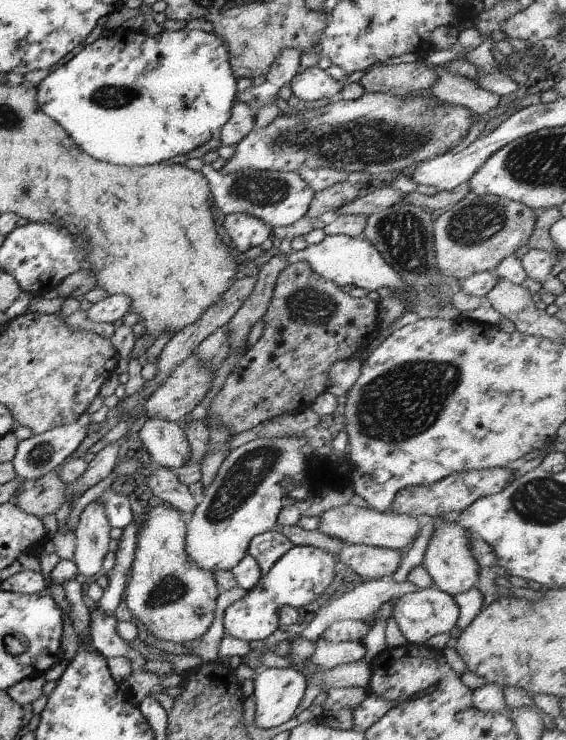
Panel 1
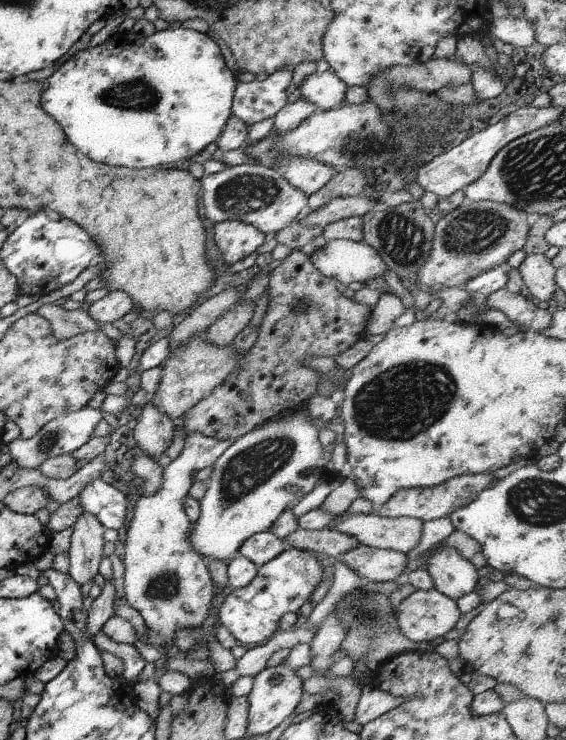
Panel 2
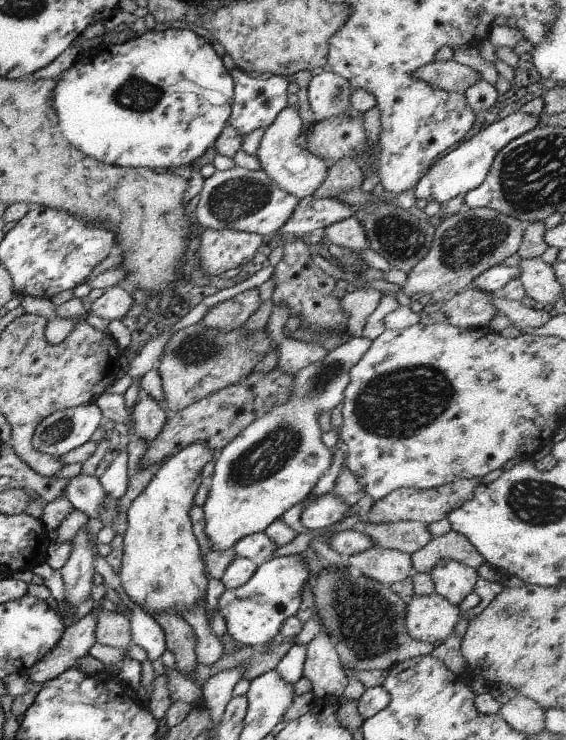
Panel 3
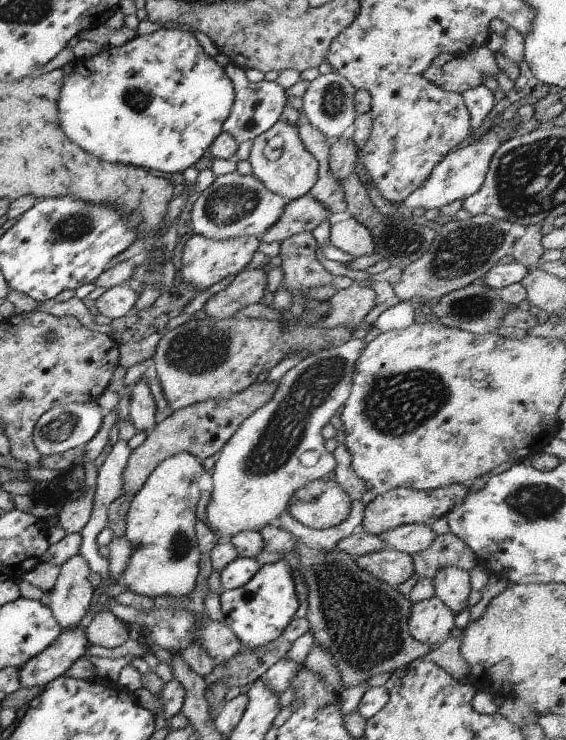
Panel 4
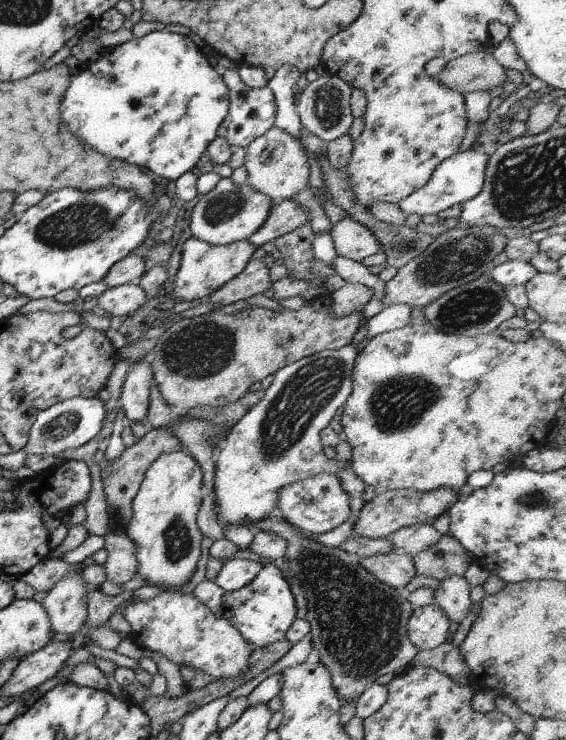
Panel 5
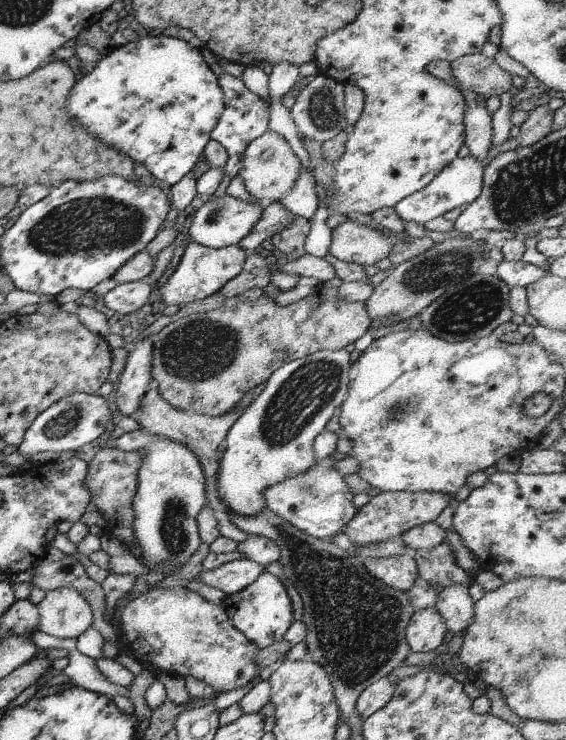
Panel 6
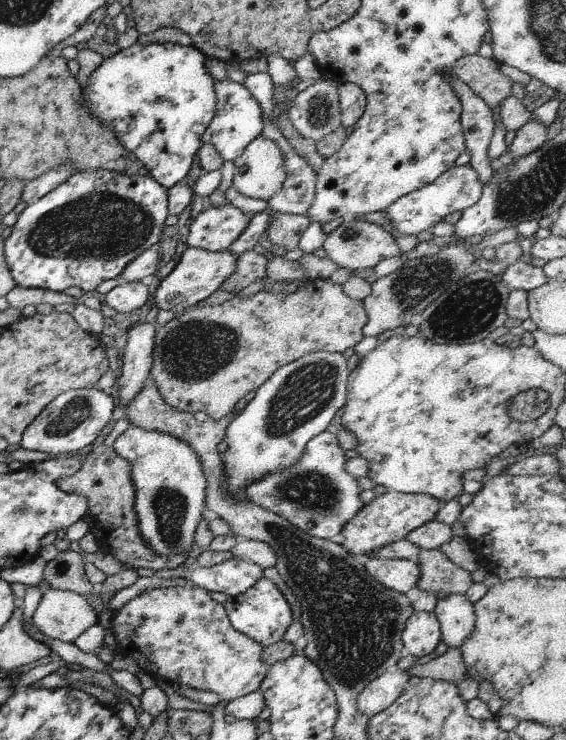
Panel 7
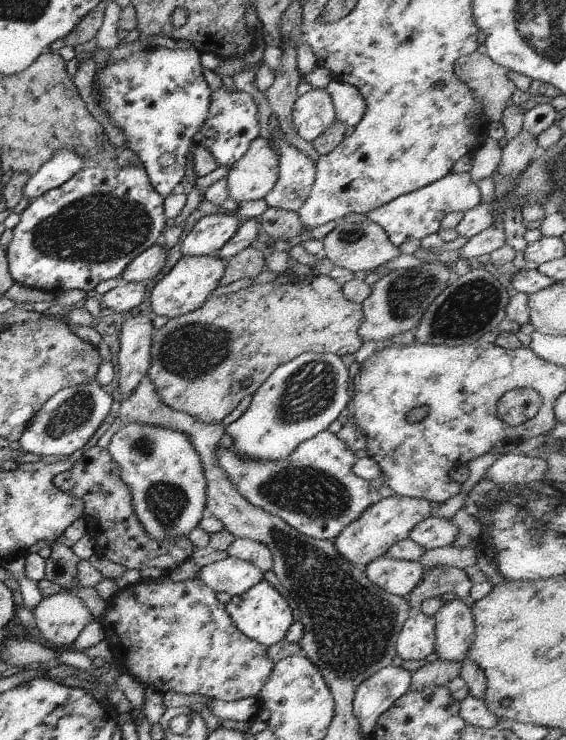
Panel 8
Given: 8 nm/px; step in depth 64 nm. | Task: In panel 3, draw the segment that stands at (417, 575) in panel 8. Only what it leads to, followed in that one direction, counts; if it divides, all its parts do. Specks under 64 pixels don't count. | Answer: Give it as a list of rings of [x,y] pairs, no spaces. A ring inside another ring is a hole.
[[[377,546],[345,560],[356,572],[390,586],[406,579],[413,568],[410,554]]]

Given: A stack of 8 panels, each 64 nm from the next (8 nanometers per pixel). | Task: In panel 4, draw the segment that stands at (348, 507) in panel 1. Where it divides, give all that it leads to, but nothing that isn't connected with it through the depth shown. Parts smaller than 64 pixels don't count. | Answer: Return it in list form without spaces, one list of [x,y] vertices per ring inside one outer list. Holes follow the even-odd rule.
[[[410,523],[386,530],[380,534],[379,538],[386,542],[389,549],[412,556],[430,548],[436,536],[436,532],[430,528],[430,525]]]

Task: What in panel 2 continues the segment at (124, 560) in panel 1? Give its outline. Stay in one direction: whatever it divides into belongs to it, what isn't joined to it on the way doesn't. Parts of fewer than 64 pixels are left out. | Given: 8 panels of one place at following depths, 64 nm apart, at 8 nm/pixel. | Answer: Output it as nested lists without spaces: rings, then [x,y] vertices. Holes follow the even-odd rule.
[[[108,580],[102,586],[100,596],[94,599],[92,607],[88,610],[88,618],[86,618],[86,636],[94,642],[96,632],[101,630],[104,622],[114,615],[114,603],[119,603],[116,599],[116,586],[114,580]]]

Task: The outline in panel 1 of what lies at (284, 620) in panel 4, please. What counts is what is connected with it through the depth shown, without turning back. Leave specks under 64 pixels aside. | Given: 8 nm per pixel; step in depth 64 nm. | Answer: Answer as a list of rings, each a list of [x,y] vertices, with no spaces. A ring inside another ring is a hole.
[[[293,546],[278,562],[274,562],[274,566],[270,566],[266,576],[260,576],[254,588],[247,590],[242,598],[226,608],[225,634],[250,644],[256,641],[262,644],[262,640],[272,635],[280,626],[278,617],[280,606],[292,606],[298,609],[318,600],[326,592],[326,588],[334,582],[338,573],[337,560],[338,555],[322,550],[322,548]]]

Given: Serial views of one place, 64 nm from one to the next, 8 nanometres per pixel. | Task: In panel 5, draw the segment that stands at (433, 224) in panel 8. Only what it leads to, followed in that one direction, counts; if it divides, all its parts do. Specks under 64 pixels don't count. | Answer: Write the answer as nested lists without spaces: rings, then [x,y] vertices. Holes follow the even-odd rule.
[[[470,148],[466,152],[458,152],[446,158],[432,174],[430,182],[424,188],[416,190],[411,196],[402,200],[399,205],[406,216],[418,214],[422,218],[426,215],[437,215],[455,204],[462,205],[477,196],[483,188],[485,171],[489,157],[481,148]]]

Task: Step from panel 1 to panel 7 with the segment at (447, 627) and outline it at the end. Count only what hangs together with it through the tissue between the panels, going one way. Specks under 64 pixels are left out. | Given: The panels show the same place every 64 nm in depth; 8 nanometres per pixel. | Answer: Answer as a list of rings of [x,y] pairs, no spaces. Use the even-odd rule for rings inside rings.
[[[416,611],[406,621],[402,642],[404,645],[404,654],[414,655],[417,659],[422,656],[428,656],[438,646],[441,641],[441,626],[434,611]]]

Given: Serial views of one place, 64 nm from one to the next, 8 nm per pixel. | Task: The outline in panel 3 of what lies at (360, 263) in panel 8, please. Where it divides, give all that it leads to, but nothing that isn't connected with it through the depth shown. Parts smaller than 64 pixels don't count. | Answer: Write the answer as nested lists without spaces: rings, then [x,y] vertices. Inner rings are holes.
[[[354,216],[328,226],[325,229],[325,237],[332,244],[348,250],[356,250],[356,252],[365,251],[370,246],[364,228]]]

